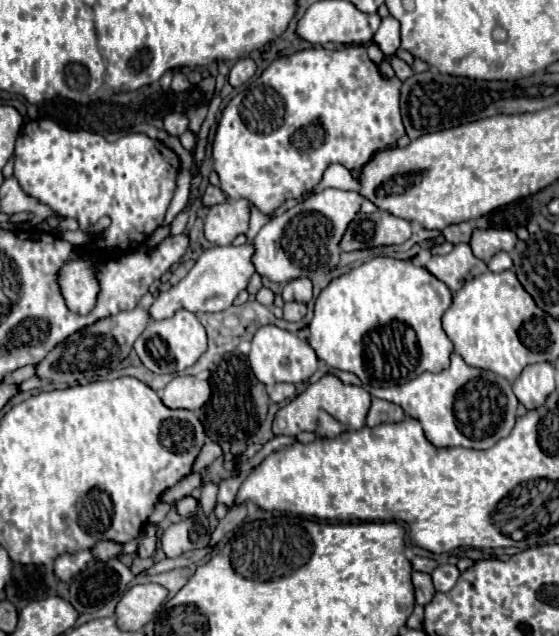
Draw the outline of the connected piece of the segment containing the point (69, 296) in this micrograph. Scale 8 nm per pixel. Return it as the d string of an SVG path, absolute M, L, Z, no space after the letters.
M90 259L70 261L60 269L60 289L66 305L78 315L88 315L96 305L98 281L94 279L94 267Z

